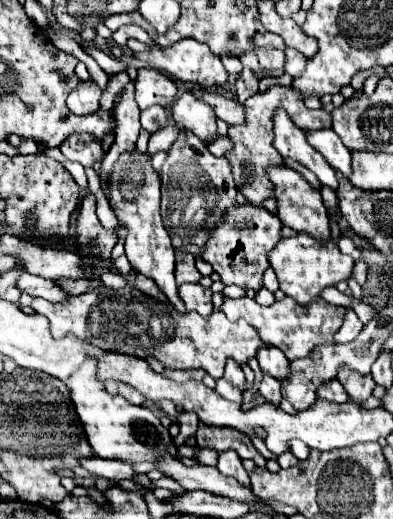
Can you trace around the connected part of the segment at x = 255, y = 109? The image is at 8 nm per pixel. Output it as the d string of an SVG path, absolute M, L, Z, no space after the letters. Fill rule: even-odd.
M271 86L265 92L257 92L245 102L245 112L247 112L247 122L243 126L229 126L229 138L233 140L233 150L227 152L225 156L231 160L233 166L233 178L237 184L237 190L249 200L253 206L263 206L267 198L275 198L271 180L267 176L267 170L273 166L285 166L281 154L273 146L273 116L277 110L285 110L293 124L301 128L303 132L313 132L313 130L323 130L331 128L331 114L325 110L309 110L299 94L295 94L291 88L283 86Z

